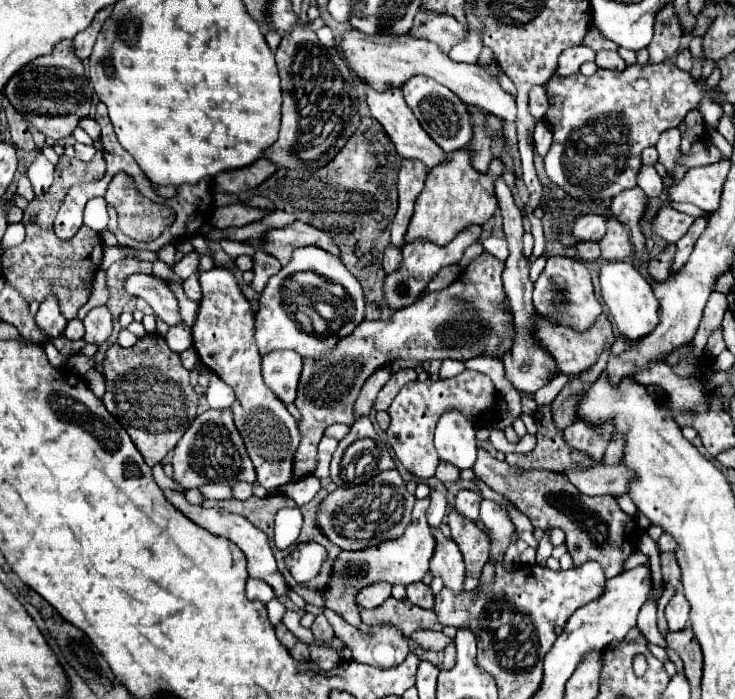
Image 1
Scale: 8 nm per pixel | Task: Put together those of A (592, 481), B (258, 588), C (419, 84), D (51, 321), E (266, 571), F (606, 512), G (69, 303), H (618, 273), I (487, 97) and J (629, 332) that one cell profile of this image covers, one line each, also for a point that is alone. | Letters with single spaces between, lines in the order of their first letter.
A
B
C
D
E
F
G
H J
I

